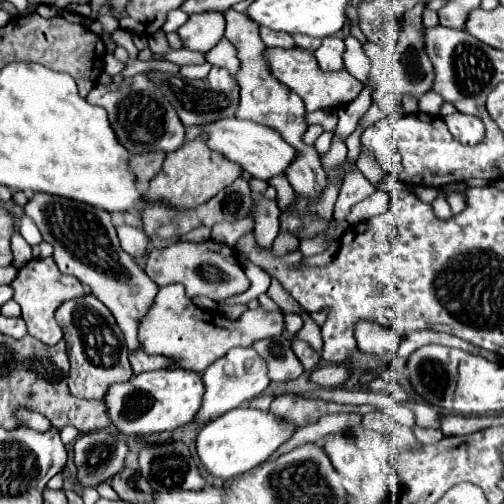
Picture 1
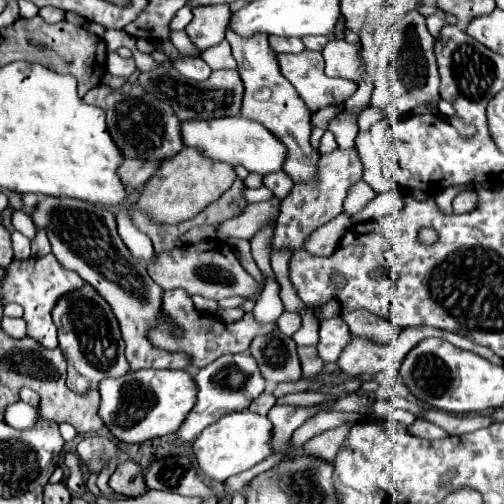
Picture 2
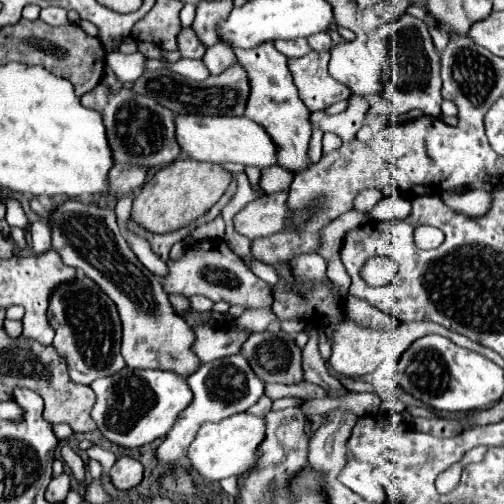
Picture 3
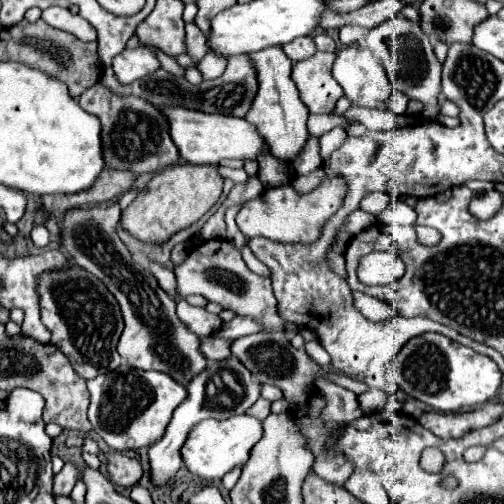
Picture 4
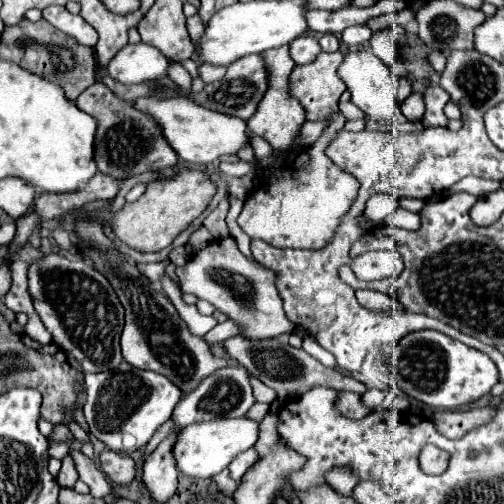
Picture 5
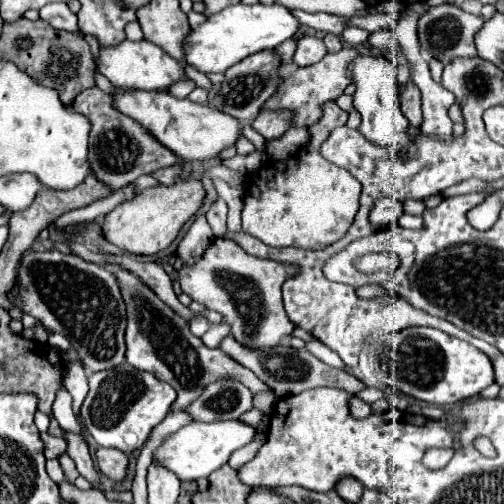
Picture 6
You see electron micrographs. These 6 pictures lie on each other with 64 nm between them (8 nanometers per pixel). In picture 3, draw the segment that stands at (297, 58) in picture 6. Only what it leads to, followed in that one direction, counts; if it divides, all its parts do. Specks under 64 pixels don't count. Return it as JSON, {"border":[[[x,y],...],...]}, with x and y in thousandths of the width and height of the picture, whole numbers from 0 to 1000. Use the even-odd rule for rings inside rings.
{"border":[[[544,79],[544,91],[567,115],[595,115],[615,103],[615,91],[607,79]]]}

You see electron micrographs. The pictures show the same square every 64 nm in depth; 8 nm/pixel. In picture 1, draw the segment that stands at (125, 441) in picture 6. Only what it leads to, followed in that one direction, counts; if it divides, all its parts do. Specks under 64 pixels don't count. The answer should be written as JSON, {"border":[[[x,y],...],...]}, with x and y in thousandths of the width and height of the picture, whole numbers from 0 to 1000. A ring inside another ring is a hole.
{"border":[[[306,734],[262,746],[246,762],[218,766],[210,782],[210,810],[222,841],[258,865],[294,865],[310,857],[345,853],[385,833],[397,813],[397,794],[405,790],[405,758],[397,758],[397,738],[385,734]]]}

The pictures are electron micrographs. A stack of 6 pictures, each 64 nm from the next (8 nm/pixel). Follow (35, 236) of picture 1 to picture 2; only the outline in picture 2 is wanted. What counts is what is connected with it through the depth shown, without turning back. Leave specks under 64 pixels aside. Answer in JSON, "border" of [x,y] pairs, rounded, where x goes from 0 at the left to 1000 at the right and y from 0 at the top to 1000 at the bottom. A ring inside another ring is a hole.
{"border":[[[32,417],[32,421],[24,425],[24,444],[28,444],[32,456],[44,460],[56,476],[67,476],[67,468],[71,468],[71,448],[67,448],[63,433],[52,429],[44,417]]]}

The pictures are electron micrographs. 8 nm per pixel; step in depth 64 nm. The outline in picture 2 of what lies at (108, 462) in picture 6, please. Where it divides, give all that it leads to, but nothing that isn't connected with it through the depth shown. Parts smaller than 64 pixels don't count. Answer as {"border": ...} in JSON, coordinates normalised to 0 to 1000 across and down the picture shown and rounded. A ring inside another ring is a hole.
{"border":[[[238,917],[230,937],[218,944],[218,968],[250,988],[282,984],[294,964],[286,956],[286,937],[266,917]]]}

